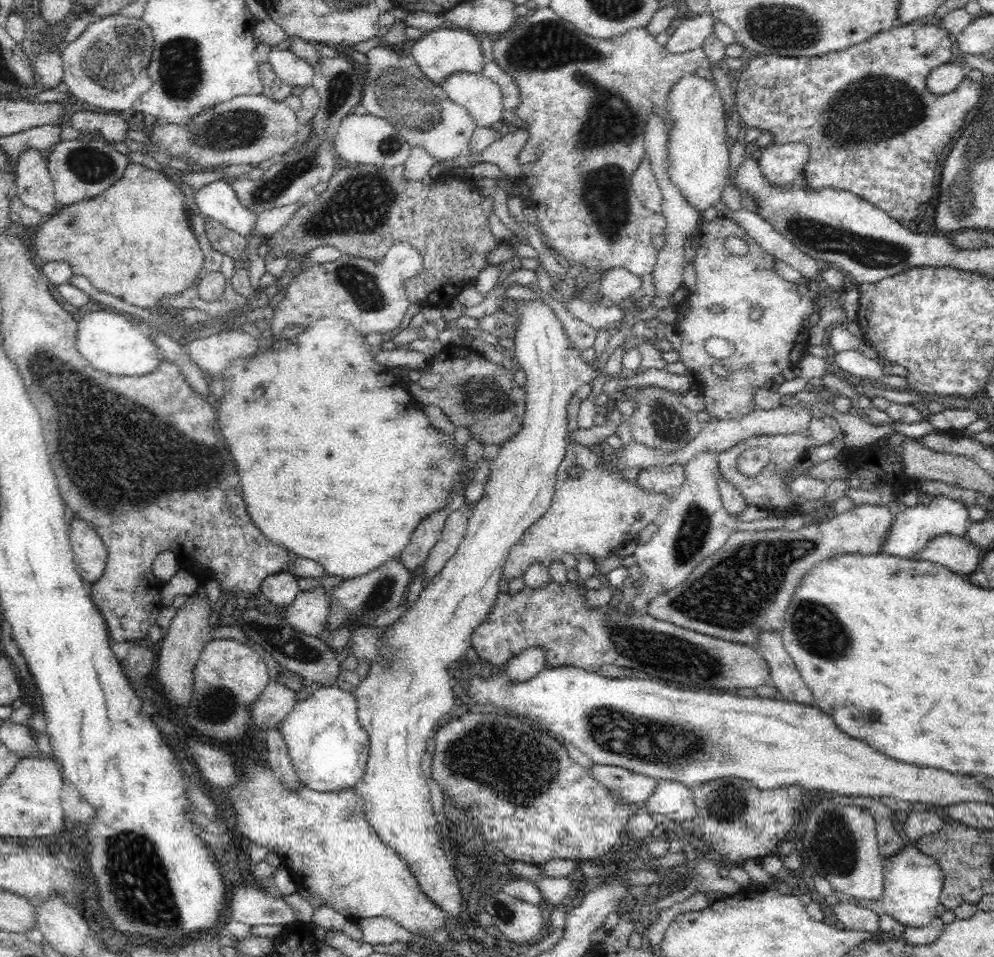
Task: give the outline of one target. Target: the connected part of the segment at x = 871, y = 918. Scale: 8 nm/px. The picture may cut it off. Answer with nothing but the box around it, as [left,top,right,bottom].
[831,902,880,935]

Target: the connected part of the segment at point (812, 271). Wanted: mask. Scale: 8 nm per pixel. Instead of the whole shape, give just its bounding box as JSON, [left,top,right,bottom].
[710,199,818,279]

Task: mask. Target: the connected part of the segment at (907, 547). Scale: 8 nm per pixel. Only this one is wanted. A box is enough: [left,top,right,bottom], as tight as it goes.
[878,496,970,559]

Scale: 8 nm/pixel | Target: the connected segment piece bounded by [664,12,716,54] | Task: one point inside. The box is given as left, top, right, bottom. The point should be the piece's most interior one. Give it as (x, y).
(691, 33)

